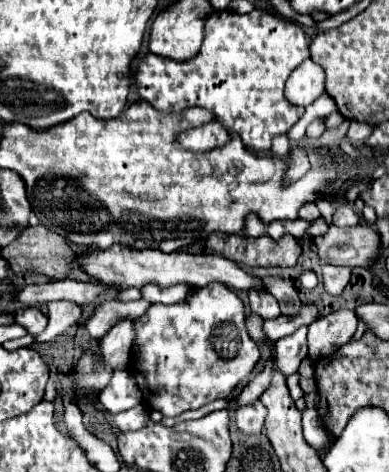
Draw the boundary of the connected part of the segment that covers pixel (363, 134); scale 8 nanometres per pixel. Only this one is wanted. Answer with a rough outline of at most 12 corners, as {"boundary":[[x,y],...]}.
{"boundary":[[351,121],[348,141],[364,141],[372,125]]}

